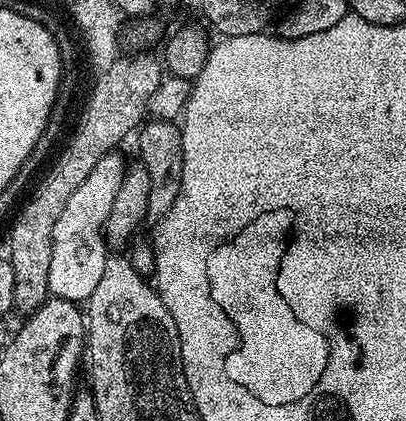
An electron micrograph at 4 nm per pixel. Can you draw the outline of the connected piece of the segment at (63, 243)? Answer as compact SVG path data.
M119 153L101 157L101 161L93 165L89 177L85 177L69 201L65 201L65 209L61 209L57 225L53 225L53 257L49 261L47 289L54 298L79 305L97 289L109 254L103 226L109 209L113 209L113 197L117 197L117 189L121 189L124 170L125 162Z

